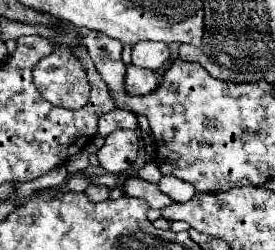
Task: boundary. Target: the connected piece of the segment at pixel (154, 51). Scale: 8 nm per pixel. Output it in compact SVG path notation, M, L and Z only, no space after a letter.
M137 43L133 45L133 65L141 69L157 71L169 59L169 47L165 43Z

